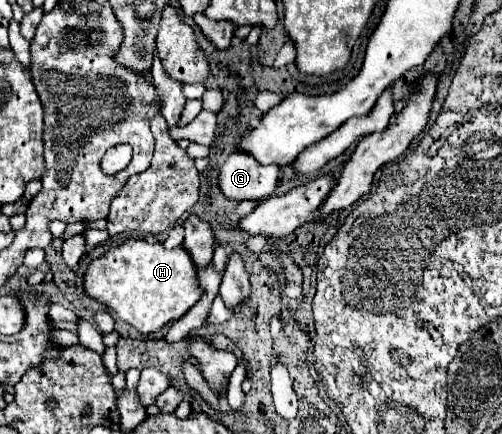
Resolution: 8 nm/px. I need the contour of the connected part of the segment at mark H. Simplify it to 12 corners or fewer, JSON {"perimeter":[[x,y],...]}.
{"perimeter":[[127,240],[95,258],[83,292],[139,334],[203,294],[179,246]]}

